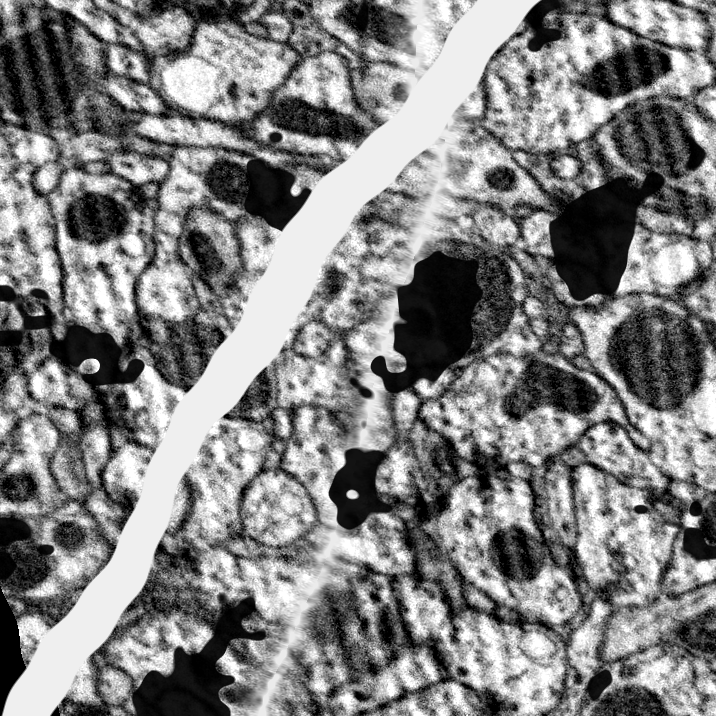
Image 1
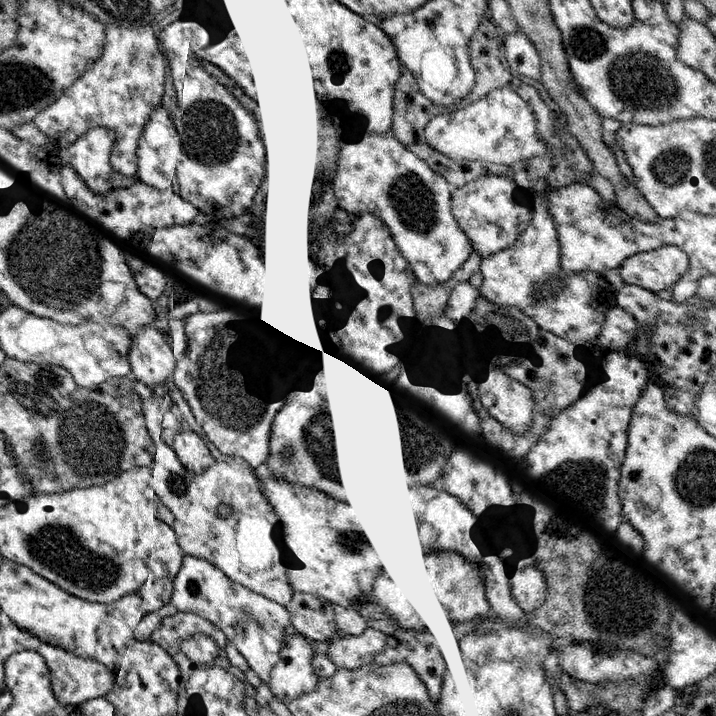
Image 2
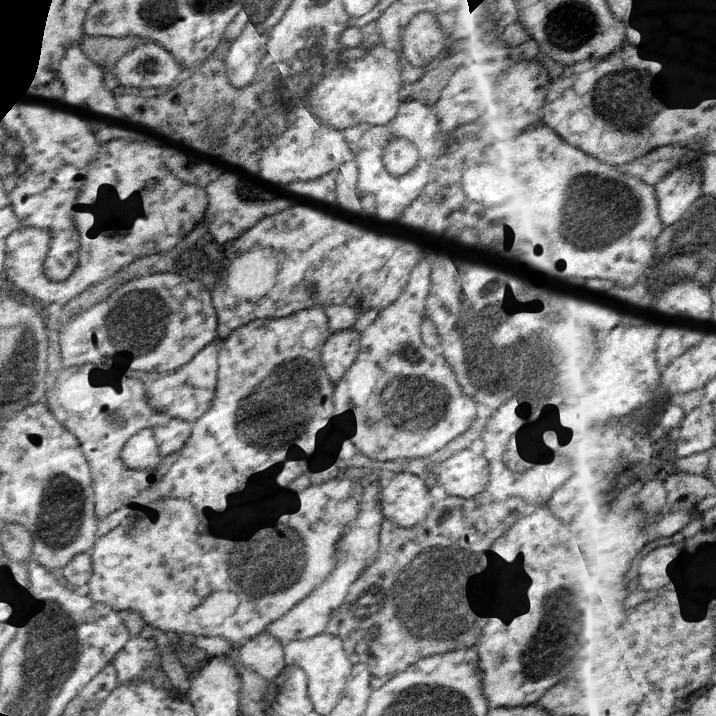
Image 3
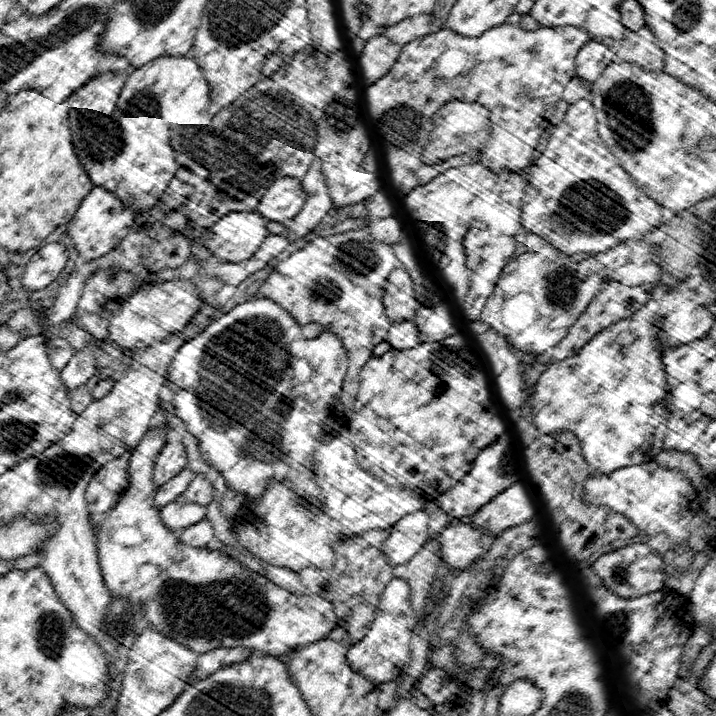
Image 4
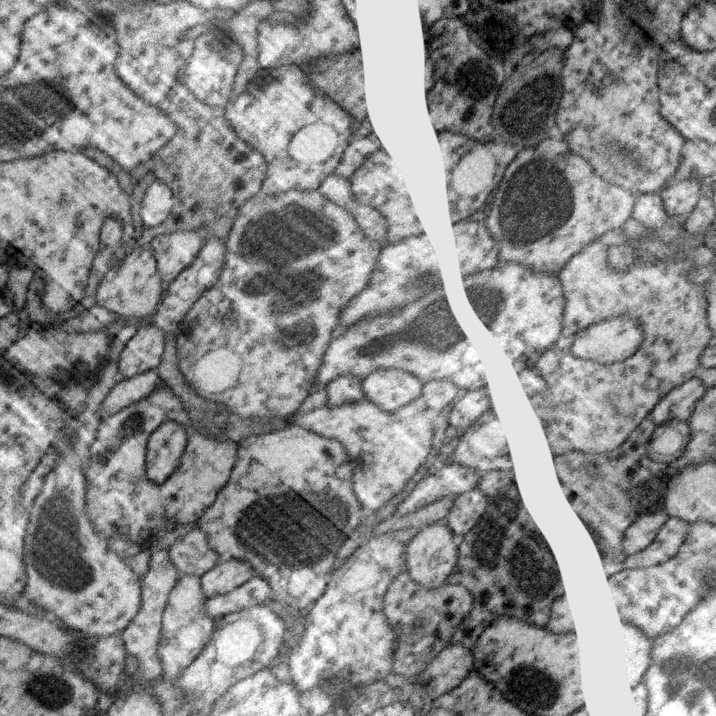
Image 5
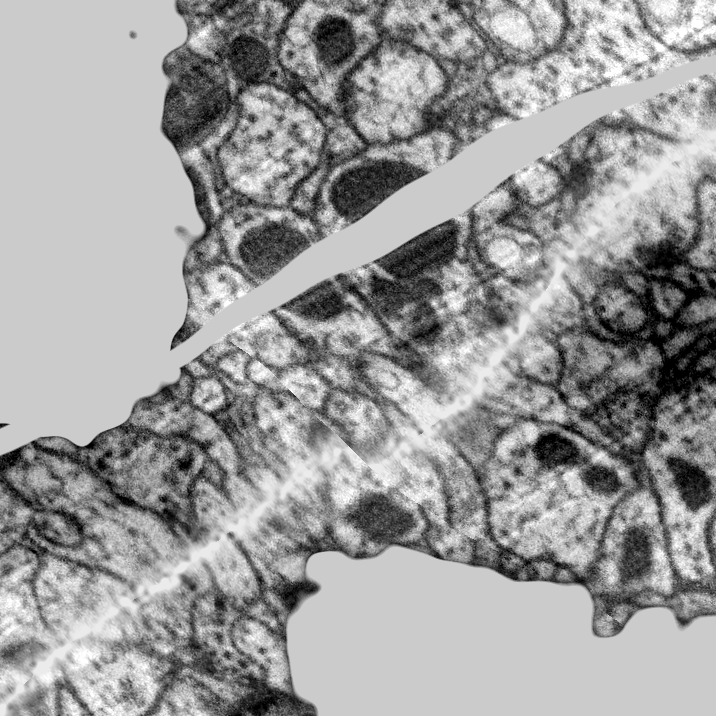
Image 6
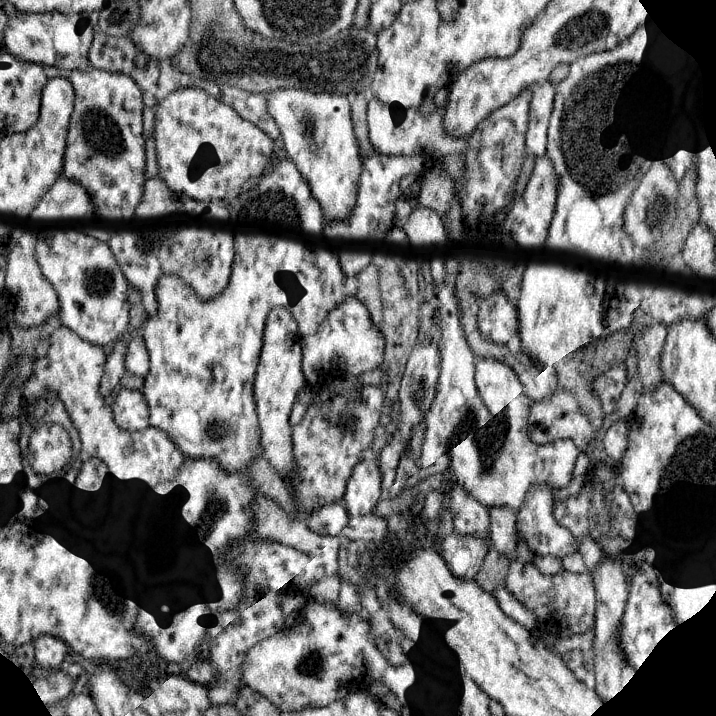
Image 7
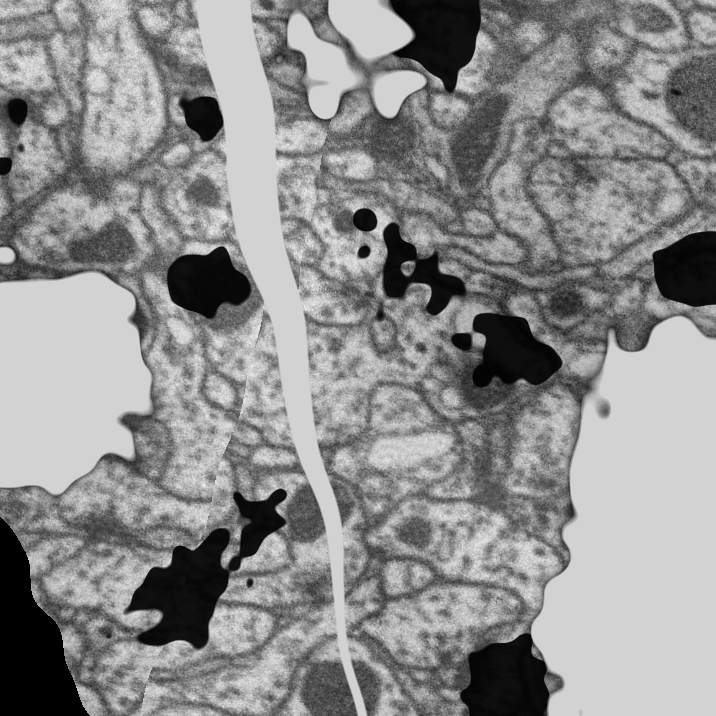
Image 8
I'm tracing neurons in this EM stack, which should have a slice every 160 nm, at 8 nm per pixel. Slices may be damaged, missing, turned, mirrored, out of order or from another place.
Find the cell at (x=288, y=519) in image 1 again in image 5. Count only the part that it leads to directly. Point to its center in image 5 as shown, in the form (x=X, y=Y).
(x=174, y=254)

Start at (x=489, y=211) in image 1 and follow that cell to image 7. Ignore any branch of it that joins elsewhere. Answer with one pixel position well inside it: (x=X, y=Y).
(x=499, y=386)

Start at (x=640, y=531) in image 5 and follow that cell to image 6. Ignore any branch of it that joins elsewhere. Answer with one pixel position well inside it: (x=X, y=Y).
(x=64, y=532)

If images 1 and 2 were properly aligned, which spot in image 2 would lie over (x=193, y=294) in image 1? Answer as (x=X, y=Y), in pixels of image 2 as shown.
(x=491, y=402)

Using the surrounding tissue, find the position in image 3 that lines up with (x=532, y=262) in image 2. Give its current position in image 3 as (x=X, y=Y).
(x=367, y=153)

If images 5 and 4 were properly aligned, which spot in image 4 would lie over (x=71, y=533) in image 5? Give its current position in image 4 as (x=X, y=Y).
(x=210, y=602)

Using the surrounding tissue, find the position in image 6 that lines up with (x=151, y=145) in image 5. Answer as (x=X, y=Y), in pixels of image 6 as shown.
(x=522, y=101)

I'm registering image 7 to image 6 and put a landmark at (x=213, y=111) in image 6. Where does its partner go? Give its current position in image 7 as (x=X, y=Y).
(x=215, y=73)

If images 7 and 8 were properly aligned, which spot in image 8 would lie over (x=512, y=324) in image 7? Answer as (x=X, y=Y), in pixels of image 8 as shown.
(x=450, y=104)

